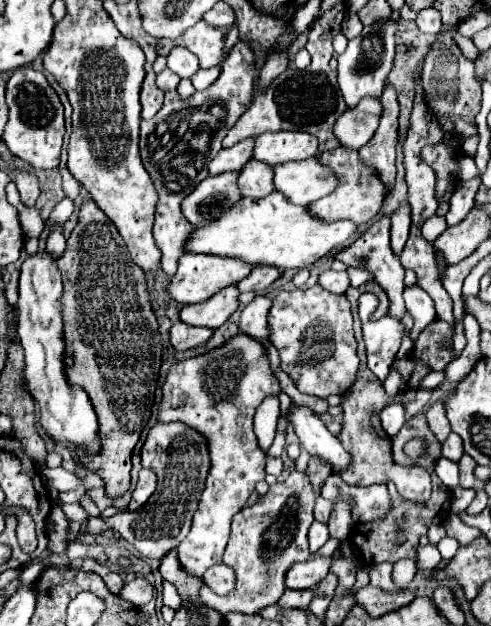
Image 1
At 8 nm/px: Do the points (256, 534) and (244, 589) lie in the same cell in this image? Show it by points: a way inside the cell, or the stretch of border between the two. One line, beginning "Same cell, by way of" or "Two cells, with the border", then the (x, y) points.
Same cell, by way of (256, 562)

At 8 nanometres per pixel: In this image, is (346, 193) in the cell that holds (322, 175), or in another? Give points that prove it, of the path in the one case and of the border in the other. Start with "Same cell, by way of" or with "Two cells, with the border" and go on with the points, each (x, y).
Two cells, with the border (309, 207), (313, 202), (328, 196), (339, 187), (337, 174), (329, 165), (323, 164), (320, 156)

